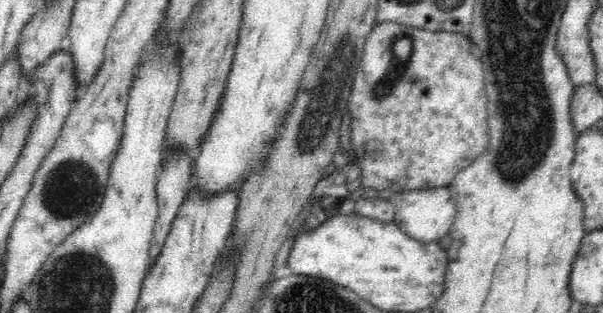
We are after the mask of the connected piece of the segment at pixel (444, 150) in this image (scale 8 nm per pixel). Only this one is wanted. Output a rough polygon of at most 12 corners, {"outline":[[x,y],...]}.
{"outline":[[383,22],[348,99],[361,186],[442,188],[487,151],[462,33]]}

